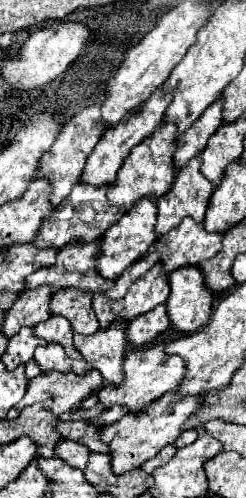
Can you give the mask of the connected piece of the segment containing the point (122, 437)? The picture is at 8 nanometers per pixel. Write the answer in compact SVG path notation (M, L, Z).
M176 386L172 392L166 392L160 400L154 400L144 408L142 412L130 412L118 422L110 424L102 432L102 442L110 444L112 454L112 466L116 474L124 474L136 466L142 466L148 458L154 458L164 446L174 444L182 432L184 424L190 420L192 414L200 412L204 408L204 394L196 396L182 396L180 386Z

